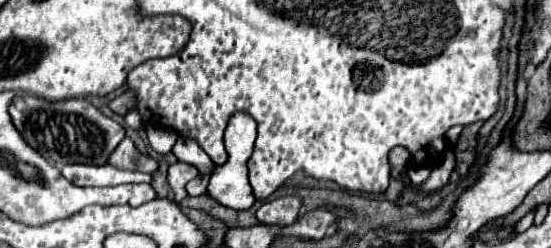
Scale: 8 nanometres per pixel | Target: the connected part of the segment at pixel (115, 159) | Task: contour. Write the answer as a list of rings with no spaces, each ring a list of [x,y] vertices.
[[[125,137],[119,147],[111,153],[109,163],[119,169],[129,169],[129,171],[143,171],[143,173],[153,173],[157,169],[157,161],[149,155],[143,155],[137,147],[133,149],[133,141]]]

